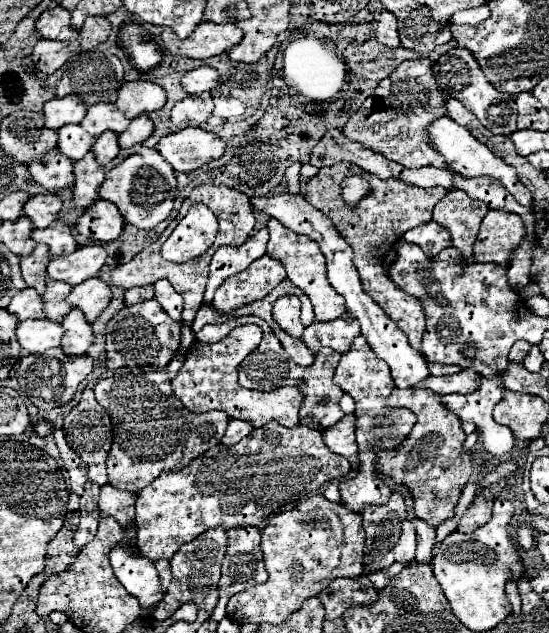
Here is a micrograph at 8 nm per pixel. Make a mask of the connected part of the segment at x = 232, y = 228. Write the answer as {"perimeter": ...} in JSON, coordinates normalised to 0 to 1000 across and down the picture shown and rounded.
{"perimeter":[[[362,292],[352,299],[348,311],[333,318],[326,343],[333,343],[352,321],[373,321],[392,340],[399,340],[399,368],[392,390],[443,384],[461,368],[464,340],[454,311],[439,308],[439,302],[410,292]]]}

